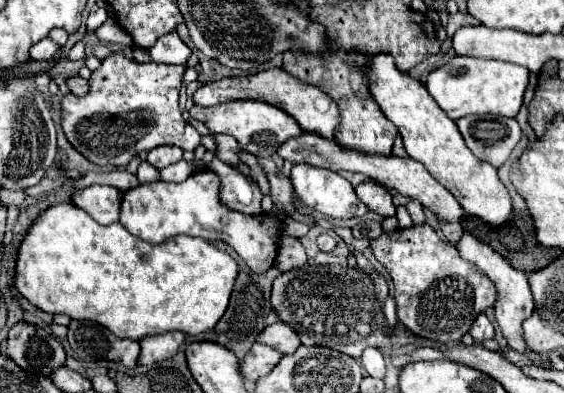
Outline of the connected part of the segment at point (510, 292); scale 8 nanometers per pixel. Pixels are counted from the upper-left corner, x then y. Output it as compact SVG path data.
M465 233L461 237L461 241L457 243L457 249L461 253L461 257L469 263L473 263L477 269L485 271L485 275L495 283L497 287L497 303L495 303L495 319L503 331L503 337L507 339L509 347L519 351L519 353L527 353L531 355L531 351L523 345L523 333L521 333L521 323L523 319L531 317L533 311L535 311L535 301L533 301L533 295L531 295L531 287L529 287L529 281L527 281L527 275L521 273L521 271L515 271L513 267L509 267L509 263L499 255L495 253L489 245L481 243L479 239L475 239L473 235Z

